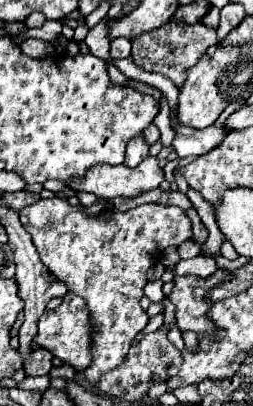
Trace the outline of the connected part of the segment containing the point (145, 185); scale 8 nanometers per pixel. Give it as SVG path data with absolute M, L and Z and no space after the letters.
M146 158L136 168L128 168L124 164L110 166L92 166L86 172L84 180L70 180L66 182L74 190L92 192L100 198L112 200L116 196L140 196L142 192L154 190L164 180L164 170L160 168L156 158Z

